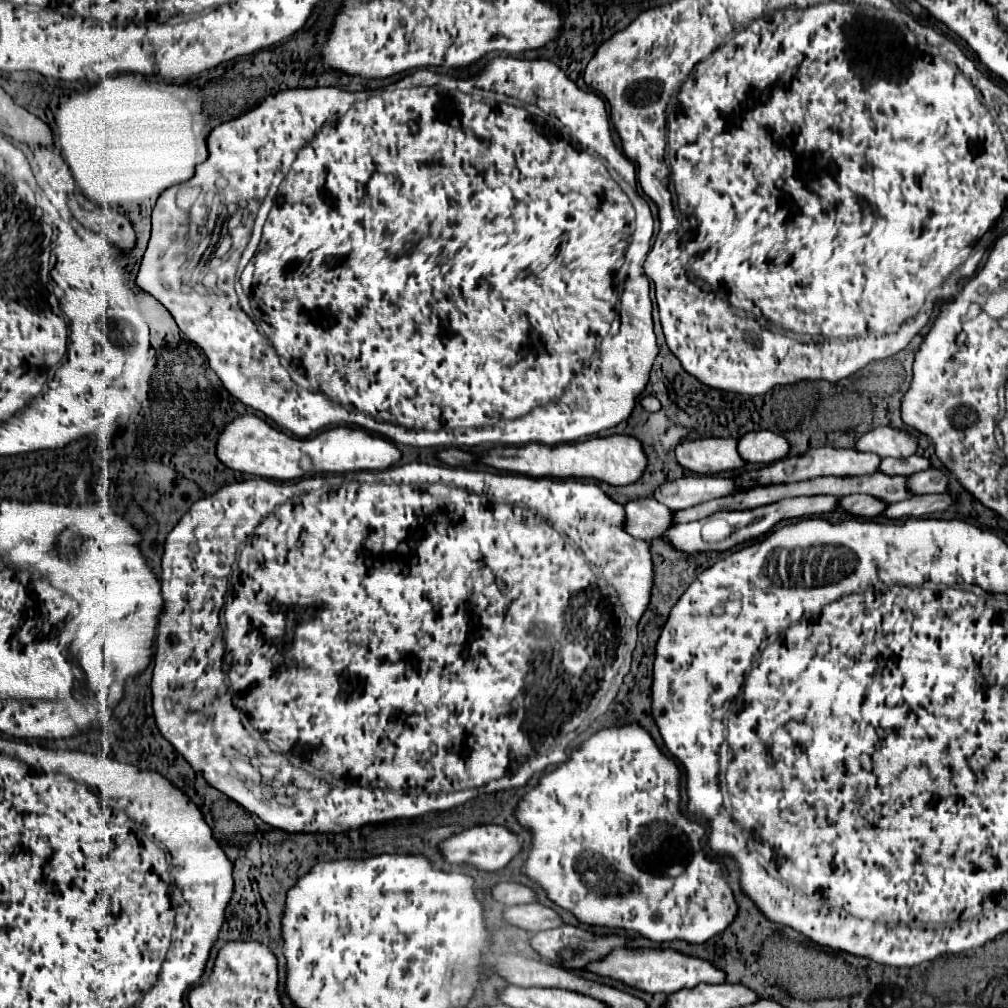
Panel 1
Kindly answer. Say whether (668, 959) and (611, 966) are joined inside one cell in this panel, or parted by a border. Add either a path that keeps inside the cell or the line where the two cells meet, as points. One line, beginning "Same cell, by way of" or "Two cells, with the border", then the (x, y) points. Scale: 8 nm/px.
Same cell, by way of (640, 961)

